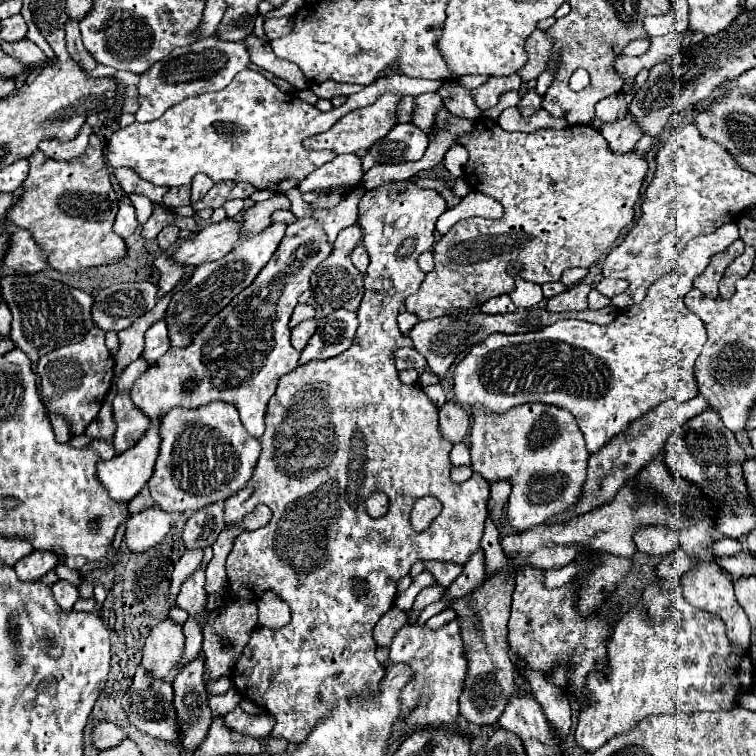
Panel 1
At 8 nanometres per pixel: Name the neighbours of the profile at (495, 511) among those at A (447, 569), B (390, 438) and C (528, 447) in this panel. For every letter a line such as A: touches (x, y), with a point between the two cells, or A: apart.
A: apart
B: touches (487, 500)
C: touches (510, 487)

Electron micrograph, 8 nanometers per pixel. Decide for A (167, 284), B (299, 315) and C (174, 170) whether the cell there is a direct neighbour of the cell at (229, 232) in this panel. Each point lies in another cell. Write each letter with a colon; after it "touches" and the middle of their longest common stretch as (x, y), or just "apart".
A: touches (176, 261)
B: apart
C: apart

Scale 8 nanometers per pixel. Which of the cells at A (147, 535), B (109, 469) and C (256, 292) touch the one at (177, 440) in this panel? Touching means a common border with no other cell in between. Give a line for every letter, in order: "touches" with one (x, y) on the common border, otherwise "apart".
A: touches (162, 509)
B: touches (157, 452)
C: touches (209, 403)

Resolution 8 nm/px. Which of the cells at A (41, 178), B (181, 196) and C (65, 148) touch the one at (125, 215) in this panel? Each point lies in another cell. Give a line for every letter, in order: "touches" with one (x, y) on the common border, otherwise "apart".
A: touches (114, 222)
B: apart
C: apart

